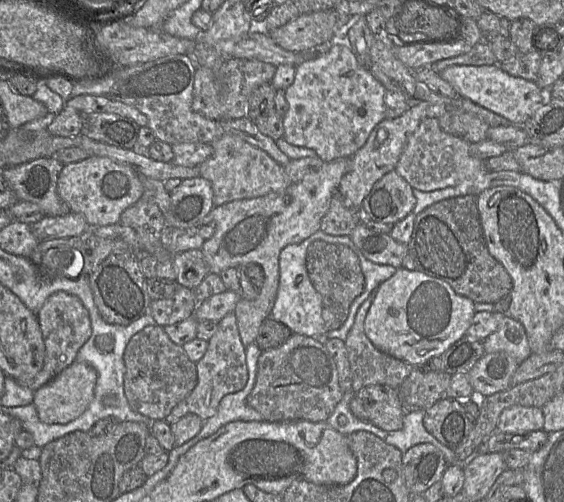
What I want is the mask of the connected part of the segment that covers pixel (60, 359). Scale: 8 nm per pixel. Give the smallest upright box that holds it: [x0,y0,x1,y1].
[16,291,92,391]

